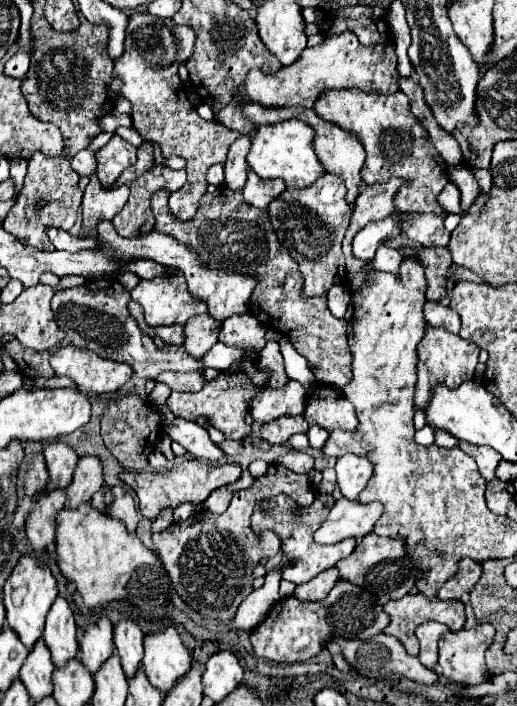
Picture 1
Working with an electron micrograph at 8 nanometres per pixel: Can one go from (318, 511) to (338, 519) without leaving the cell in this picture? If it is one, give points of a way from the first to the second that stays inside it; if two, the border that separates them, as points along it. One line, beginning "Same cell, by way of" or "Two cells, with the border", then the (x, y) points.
Two cells, with the border (334, 503), (328, 518), (314, 533), (316, 543), (333, 545), (349, 538), (354, 538), (358, 541)

